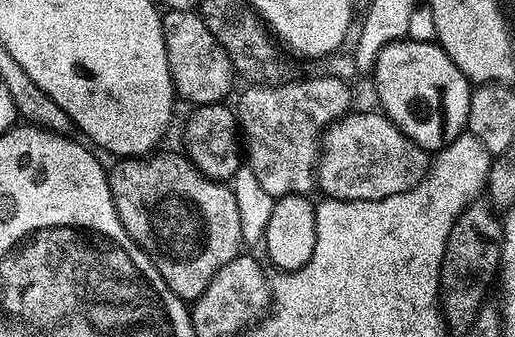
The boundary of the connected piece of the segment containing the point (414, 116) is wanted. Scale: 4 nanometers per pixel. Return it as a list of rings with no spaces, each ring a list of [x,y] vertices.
[[[408,37],[399,39],[379,53],[371,75],[377,78],[380,110],[424,151],[439,152],[466,130],[471,84],[455,61],[447,57],[440,43]]]

